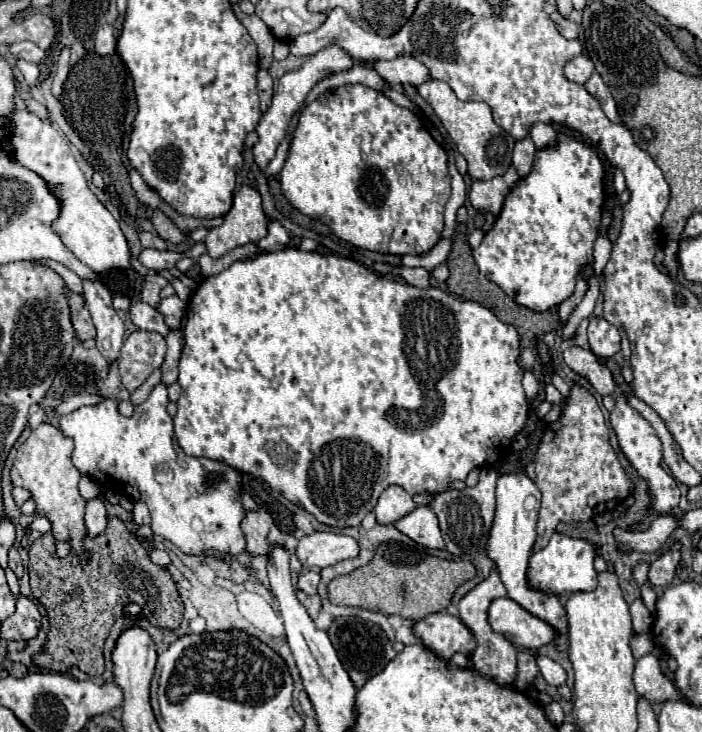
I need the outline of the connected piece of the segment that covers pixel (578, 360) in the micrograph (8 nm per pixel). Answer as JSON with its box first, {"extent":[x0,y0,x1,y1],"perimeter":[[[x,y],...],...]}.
{"extent":[564,347,616,397],"perimeter":[[[568,347],[568,349],[564,349],[564,361],[574,373],[588,379],[588,383],[602,397],[612,395],[616,391],[616,383],[612,379],[612,373],[608,371],[608,367],[604,363],[600,363],[600,359],[592,351],[580,349],[580,347]]]}

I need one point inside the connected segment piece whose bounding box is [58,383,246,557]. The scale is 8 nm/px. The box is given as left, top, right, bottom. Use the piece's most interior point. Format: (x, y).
(195, 502)

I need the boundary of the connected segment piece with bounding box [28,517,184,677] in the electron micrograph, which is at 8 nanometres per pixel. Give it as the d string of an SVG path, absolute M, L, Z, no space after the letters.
M108 517L108 527L94 539L84 539L84 551L88 555L84 567L76 553L62 559L54 557L54 539L44 533L30 549L30 587L32 595L46 607L50 617L48 645L34 657L34 663L44 671L68 673L70 667L78 667L90 677L104 673L104 639L116 617L122 615L122 607L130 601L142 605L144 617L156 627L176 629L182 619L184 605L176 591L176 583L170 573L154 565L142 543L128 531L120 517Z

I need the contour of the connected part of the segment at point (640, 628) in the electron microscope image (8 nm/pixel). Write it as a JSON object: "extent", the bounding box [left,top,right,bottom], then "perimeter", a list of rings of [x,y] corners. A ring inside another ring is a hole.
{"extent":[630,599,652,633],"perimeter":[[[638,599],[630,605],[630,615],[632,615],[632,627],[634,627],[634,633],[650,633],[652,631],[652,615],[650,611],[644,607],[644,603]]]}

